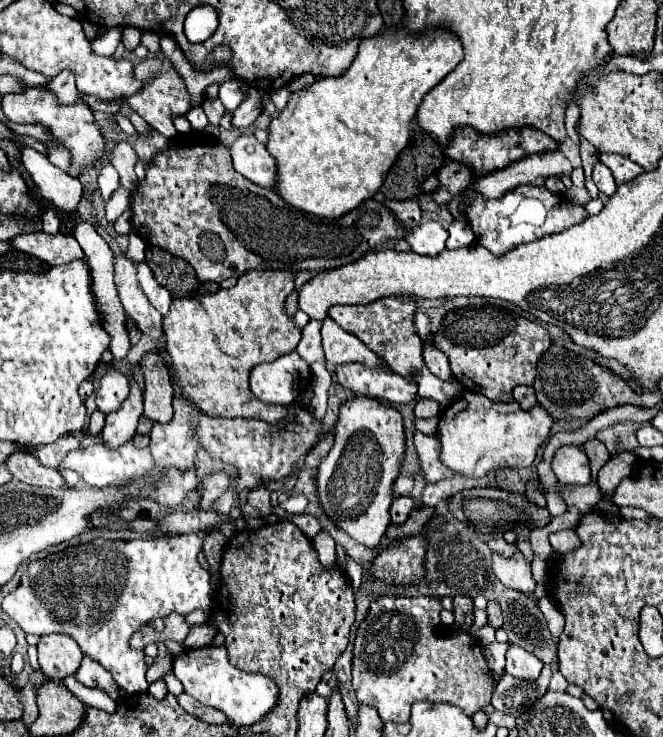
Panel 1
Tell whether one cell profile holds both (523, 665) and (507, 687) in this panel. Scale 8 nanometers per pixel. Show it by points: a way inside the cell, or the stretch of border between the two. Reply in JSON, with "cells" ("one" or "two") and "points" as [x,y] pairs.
{"cells":"two","points":[[504,672],[507,672],[509,675],[512,675],[517,679],[535,680],[539,678],[539,675],[541,674],[544,665]]}

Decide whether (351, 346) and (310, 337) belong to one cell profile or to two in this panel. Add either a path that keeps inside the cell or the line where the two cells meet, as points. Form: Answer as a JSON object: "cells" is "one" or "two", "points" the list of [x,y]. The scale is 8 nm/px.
{"cells":"two","points":[[322,322],[321,337],[326,361]]}

